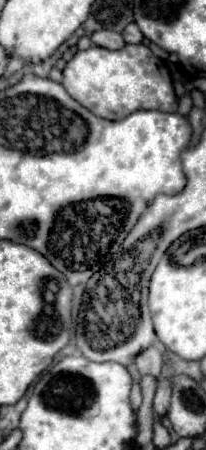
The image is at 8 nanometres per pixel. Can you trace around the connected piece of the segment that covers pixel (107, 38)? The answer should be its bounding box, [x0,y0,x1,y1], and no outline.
[91,30,125,50]

